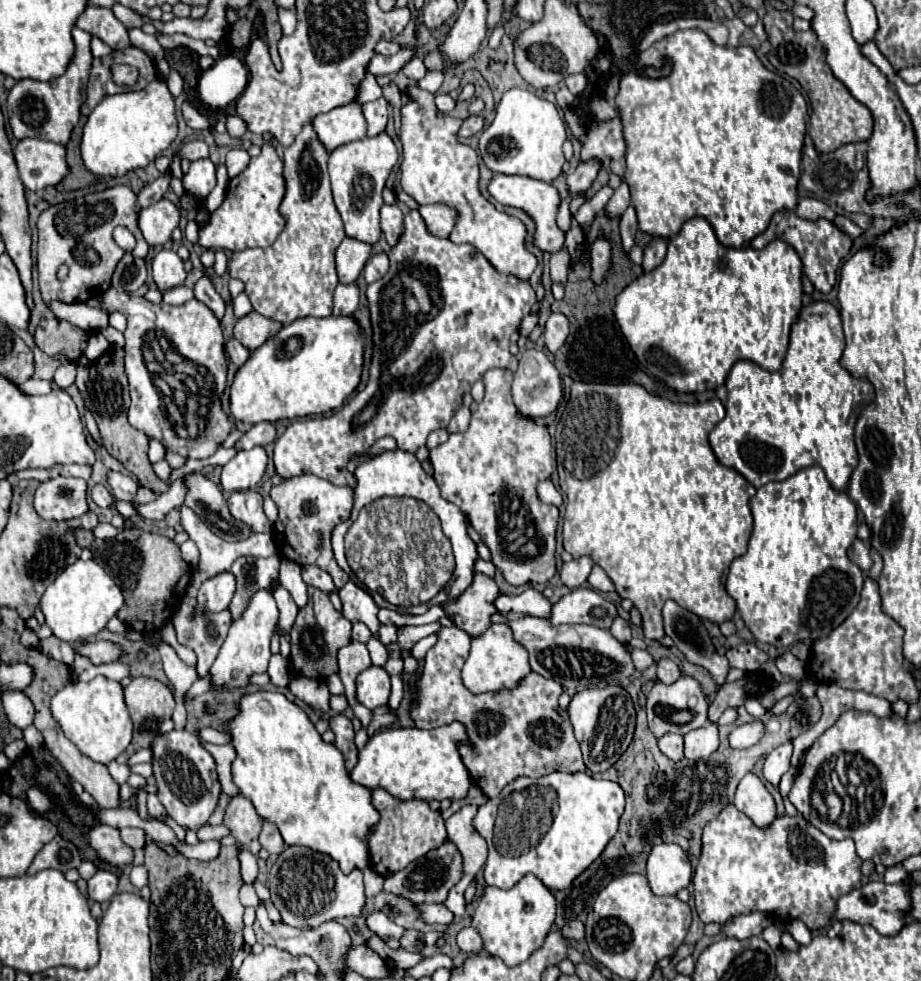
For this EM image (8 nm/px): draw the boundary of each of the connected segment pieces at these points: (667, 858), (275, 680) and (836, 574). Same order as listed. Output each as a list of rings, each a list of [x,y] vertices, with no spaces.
[[[675,843],[655,845],[647,857],[647,879],[655,895],[675,895],[691,881],[687,853]]]
[[[277,653],[277,655],[271,657],[271,663],[269,663],[269,671],[267,673],[271,677],[271,685],[275,685],[275,687],[287,687],[289,681],[291,681],[291,677],[293,677],[291,663],[281,653]]]
[[[811,465],[811,467],[805,467],[805,469],[797,471],[795,475],[791,475],[785,481],[767,483],[767,485],[759,487],[749,505],[751,505],[753,519],[755,519],[753,533],[751,533],[751,539],[749,539],[749,547],[747,547],[745,555],[737,557],[731,563],[731,569],[729,569],[729,575],[727,575],[727,581],[725,581],[725,589],[735,599],[737,609],[741,611],[741,617],[743,617],[747,629],[753,633],[753,637],[757,641],[769,643],[769,645],[775,645],[775,647],[781,647],[781,649],[789,649],[795,643],[811,645],[811,643],[815,643],[815,639],[825,639],[835,627],[839,627],[839,623],[843,623],[843,619],[847,619],[847,615],[851,615],[851,611],[859,603],[859,595],[861,595],[861,589],[863,589],[863,571],[855,563],[851,563],[849,557],[847,557],[847,549],[857,537],[857,507],[855,507],[855,503],[849,499],[847,493],[835,491],[829,485],[829,481],[827,481],[827,477],[825,477],[825,473],[819,465]]]

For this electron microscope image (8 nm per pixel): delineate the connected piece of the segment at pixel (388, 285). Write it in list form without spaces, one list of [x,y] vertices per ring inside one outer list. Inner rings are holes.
[[[417,211],[405,215],[405,229],[397,245],[389,251],[389,261],[391,267],[387,275],[367,287],[373,327],[373,357],[367,385],[335,415],[299,419],[285,429],[273,449],[275,469],[283,479],[317,475],[333,485],[355,487],[355,475],[347,469],[355,455],[367,453],[371,445],[385,435],[391,435],[399,449],[417,453],[433,429],[449,425],[449,419],[463,403],[463,395],[471,391],[471,385],[477,379],[495,367],[509,371],[515,371],[517,367],[517,357],[509,353],[509,337],[519,329],[519,323],[535,303],[535,291],[529,281],[497,273],[473,245],[449,245],[449,239],[429,235]],[[433,287],[439,287],[441,293],[435,297],[437,305],[429,297]]]

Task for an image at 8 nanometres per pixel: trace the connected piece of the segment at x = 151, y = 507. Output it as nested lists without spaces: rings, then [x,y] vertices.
[[[173,481],[169,491],[159,495],[153,503],[137,505],[137,513],[145,519],[151,519],[151,521],[163,519],[171,509],[183,505],[183,497],[185,497],[185,487],[181,485],[181,481]]]

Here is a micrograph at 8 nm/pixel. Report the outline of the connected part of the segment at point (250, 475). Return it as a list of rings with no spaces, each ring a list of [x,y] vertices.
[[[263,447],[239,451],[221,471],[221,485],[225,491],[255,489],[267,467],[267,453]]]

